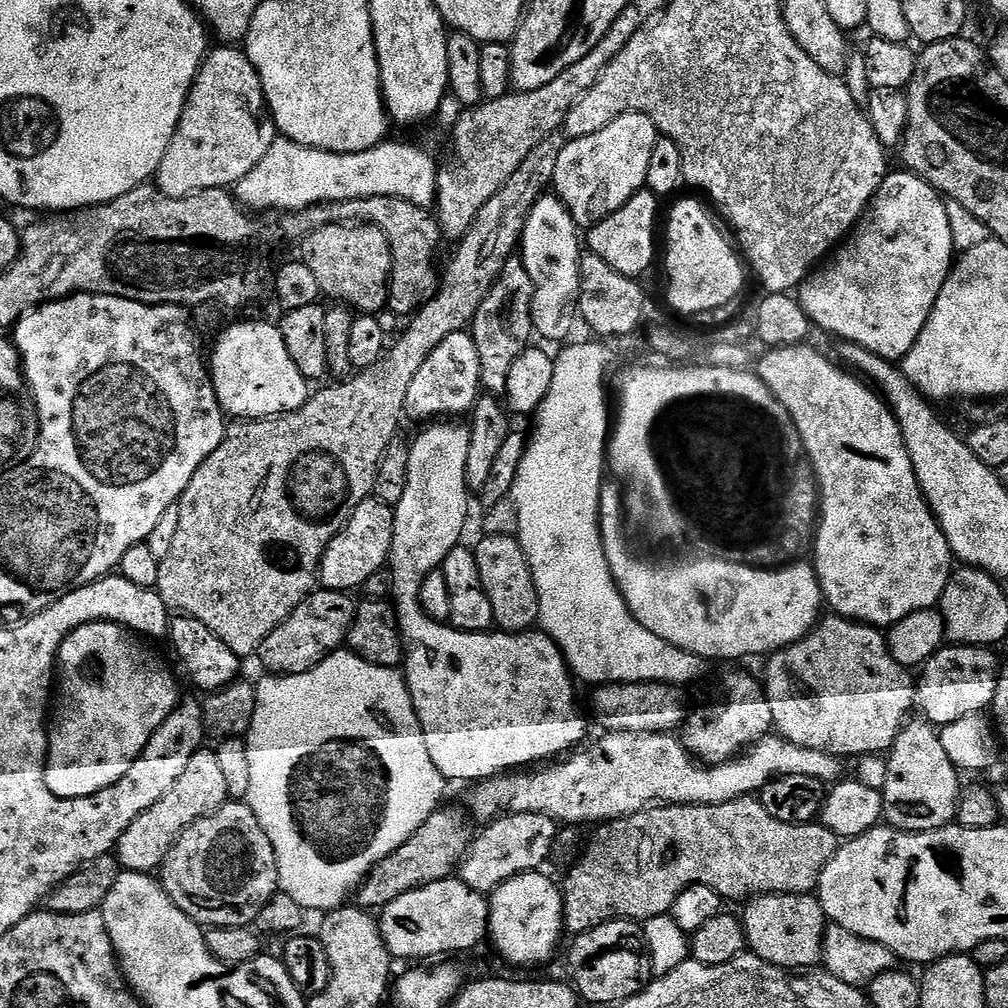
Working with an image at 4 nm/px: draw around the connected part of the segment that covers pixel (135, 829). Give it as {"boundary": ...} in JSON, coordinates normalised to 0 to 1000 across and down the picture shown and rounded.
{"boundary":[[[206,740],[199,741],[191,748],[185,764],[181,764],[181,772],[145,804],[145,808],[137,808],[133,815],[121,827],[115,836],[113,848],[119,854],[124,865],[142,865],[151,867],[160,860],[163,848],[173,839],[173,835],[192,815],[212,808],[220,799],[227,797],[228,791],[224,780],[224,771],[216,760],[213,745]]]}

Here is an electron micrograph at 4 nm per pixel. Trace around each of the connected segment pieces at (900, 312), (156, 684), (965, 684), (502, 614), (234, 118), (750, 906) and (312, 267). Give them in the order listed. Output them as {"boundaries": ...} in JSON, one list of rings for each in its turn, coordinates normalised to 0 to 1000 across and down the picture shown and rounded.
{"boundaries":[[[[885,169],[878,174],[840,237],[792,287],[796,308],[809,324],[811,321],[815,328],[830,333],[830,338],[850,341],[886,359],[896,358],[903,343],[911,339],[911,331],[915,331],[915,323],[919,323],[927,300],[946,265],[946,236],[938,216],[938,195],[928,190],[914,175],[892,170]]],[[[82,619],[80,623],[74,623],[62,637],[60,650],[54,664],[54,698],[56,703],[50,706],[50,721],[46,726],[46,757],[44,759],[44,778],[50,788],[54,788],[59,794],[72,794],[73,792],[85,792],[113,780],[133,760],[133,756],[141,748],[143,741],[149,736],[149,732],[165,716],[165,712],[175,701],[175,675],[167,668],[167,663],[159,655],[154,655],[141,640],[134,630],[128,629],[118,619]]],[[[937,641],[916,659],[908,680],[908,697],[917,705],[915,710],[920,717],[936,720],[983,703],[990,670],[984,647],[987,646],[976,641]]],[[[480,532],[470,540],[470,547],[491,622],[497,627],[523,628],[533,618],[532,582],[516,537],[511,532]]],[[[214,47],[194,70],[187,100],[153,176],[154,186],[171,198],[209,187],[229,188],[266,150],[267,140],[258,136],[258,123],[246,104],[246,87],[253,88],[256,83],[254,71],[237,47]]],[[[809,888],[751,889],[743,892],[737,901],[738,931],[745,947],[779,962],[806,962],[814,955],[819,910]]],[[[324,222],[307,230],[300,239],[300,261],[312,272],[318,291],[357,312],[373,312],[383,302],[383,283],[389,269],[389,252],[384,242],[364,242],[360,229],[339,222]]]]}

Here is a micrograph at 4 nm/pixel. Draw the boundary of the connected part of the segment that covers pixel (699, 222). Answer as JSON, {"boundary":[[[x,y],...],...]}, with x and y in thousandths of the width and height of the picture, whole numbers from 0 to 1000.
{"boundary":[[[673,199],[663,210],[663,223],[657,226],[657,258],[659,254],[664,304],[679,313],[720,305],[737,288],[738,270],[740,274],[739,263],[727,246],[692,199]]]}

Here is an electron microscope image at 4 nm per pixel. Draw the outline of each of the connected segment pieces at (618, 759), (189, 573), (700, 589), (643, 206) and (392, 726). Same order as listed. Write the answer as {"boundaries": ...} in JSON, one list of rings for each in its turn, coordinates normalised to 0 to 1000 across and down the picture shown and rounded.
{"boundaries":[[[[603,726],[592,738],[585,738],[578,744],[568,745],[563,752],[547,760],[527,765],[530,767],[526,770],[520,770],[524,768],[500,768],[473,777],[469,781],[472,783],[464,790],[465,803],[463,802],[463,805],[467,813],[487,815],[505,808],[536,808],[546,811],[556,819],[560,817],[594,819],[604,813],[616,813],[618,810],[628,810],[629,807],[636,806],[638,802],[648,800],[715,798],[742,792],[753,787],[755,782],[760,781],[763,776],[774,770],[795,770],[818,776],[829,776],[838,769],[837,762],[833,759],[836,758],[834,751],[823,750],[813,744],[785,738],[783,734],[770,728],[759,730],[749,740],[743,741],[741,745],[731,750],[730,753],[722,755],[721,758],[705,760],[695,760],[670,729],[658,726]]],[[[545,137],[539,139],[534,145],[530,145],[530,149],[526,149],[526,153],[522,153],[522,161],[518,161],[518,165],[514,165],[514,169],[510,169],[510,173],[506,173],[506,177],[502,177],[502,185],[498,185],[498,188],[494,188],[494,192],[490,192],[490,196],[486,196],[486,200],[482,200],[482,204],[478,204],[478,208],[474,208],[466,228],[462,228],[462,232],[451,243],[452,251],[449,252],[444,267],[438,270],[436,275],[435,285],[417,303],[412,313],[404,318],[404,321],[406,320],[405,326],[394,335],[390,345],[388,342],[384,346],[383,352],[374,361],[354,368],[353,374],[343,378],[342,381],[333,381],[330,385],[319,386],[318,389],[311,388],[307,392],[306,398],[296,407],[284,409],[280,413],[271,413],[269,417],[234,419],[231,420],[231,425],[229,422],[225,426],[222,437],[212,446],[212,450],[203,454],[200,462],[196,462],[192,474],[188,474],[188,480],[185,482],[185,486],[177,497],[177,503],[174,505],[177,510],[177,524],[173,526],[173,538],[169,538],[169,546],[163,556],[159,557],[157,577],[154,582],[154,586],[163,595],[164,602],[172,608],[187,611],[189,615],[195,615],[200,621],[207,623],[217,635],[224,637],[224,641],[228,641],[228,645],[234,651],[245,653],[249,647],[251,650],[257,644],[258,638],[311,587],[315,579],[317,553],[324,546],[326,538],[337,531],[337,527],[341,524],[343,517],[349,513],[353,503],[360,496],[369,492],[373,463],[377,461],[377,455],[383,446],[383,442],[387,442],[387,438],[394,436],[393,424],[396,423],[397,417],[399,418],[403,387],[407,383],[411,371],[415,371],[415,363],[419,363],[419,359],[423,359],[423,355],[431,347],[431,343],[435,343],[435,339],[442,339],[442,335],[446,335],[446,331],[459,329],[467,322],[478,296],[488,286],[488,282],[496,274],[496,269],[502,264],[502,260],[509,257],[516,240],[516,233],[520,230],[520,217],[528,210],[529,203],[536,198],[536,195],[545,189],[550,177],[550,165],[557,149],[557,144],[551,143],[550,140],[551,138]]],[[[596,483],[595,534],[599,537],[599,549],[611,579],[619,579],[618,587],[623,587],[620,599],[629,614],[653,633],[703,657],[738,655],[741,651],[761,653],[795,635],[814,614],[813,602],[816,604],[819,596],[813,585],[810,564],[805,559],[787,558],[779,563],[763,565],[707,554],[704,558],[679,560],[679,563],[663,563],[663,567],[659,567],[659,563],[647,563],[647,560],[635,560],[635,556],[627,556],[627,552],[615,548],[613,513],[616,498],[617,492],[613,485]]],[[[636,188],[601,217],[586,223],[581,230],[581,246],[588,254],[592,254],[605,267],[617,274],[635,276],[653,254],[653,222],[651,226],[652,195],[642,188]]],[[[334,645],[307,667],[301,667],[295,671],[267,670],[262,674],[266,675],[253,680],[254,703],[250,719],[244,727],[242,747],[248,764],[248,780],[244,797],[251,809],[256,812],[264,831],[270,836],[281,888],[296,895],[303,903],[311,901],[312,904],[317,905],[316,907],[324,907],[331,901],[342,900],[344,893],[341,892],[344,889],[346,892],[352,886],[367,862],[375,855],[379,855],[379,851],[391,847],[391,843],[395,843],[399,835],[407,832],[415,823],[415,819],[419,819],[419,815],[427,812],[427,808],[434,806],[438,798],[437,795],[438,771],[423,748],[420,729],[411,717],[405,681],[401,678],[400,670],[393,663],[380,663],[363,657],[347,645]]]]}

